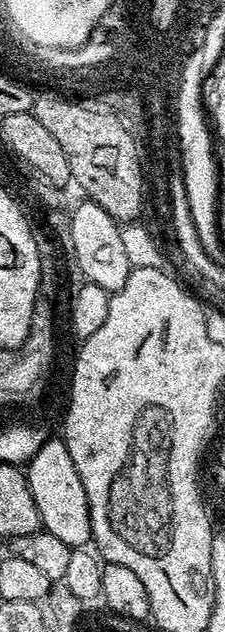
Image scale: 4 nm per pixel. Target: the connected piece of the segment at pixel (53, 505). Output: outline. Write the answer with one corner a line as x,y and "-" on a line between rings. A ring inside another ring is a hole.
49,439
30,460
25,473
38,516
42,519
42,528
56,534
56,538
60,538
60,542
64,542
71,550
89,545
92,540
90,507
86,501
84,486
80,482
80,474
76,474
72,454
68,454
66,449
65,439

